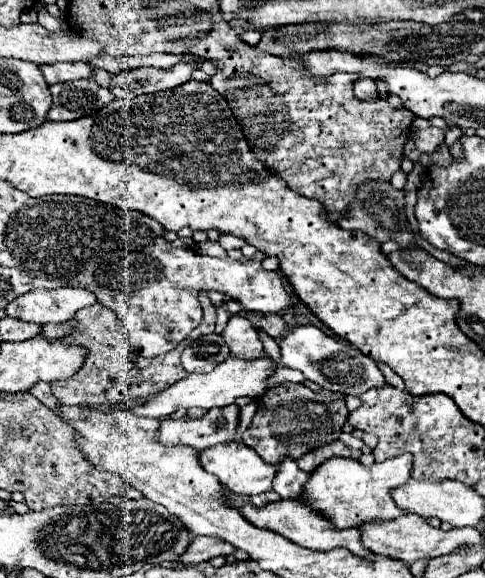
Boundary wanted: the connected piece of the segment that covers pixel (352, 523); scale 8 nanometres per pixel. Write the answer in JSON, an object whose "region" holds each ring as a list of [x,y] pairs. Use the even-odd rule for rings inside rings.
{"region":[[[400,454],[382,464],[374,462],[372,466],[364,466],[362,462],[350,458],[330,458],[310,474],[310,480],[306,482],[306,504],[322,512],[338,528],[358,528],[366,522],[390,522],[406,514],[394,504],[392,490],[412,478],[410,470],[410,454]]]}

